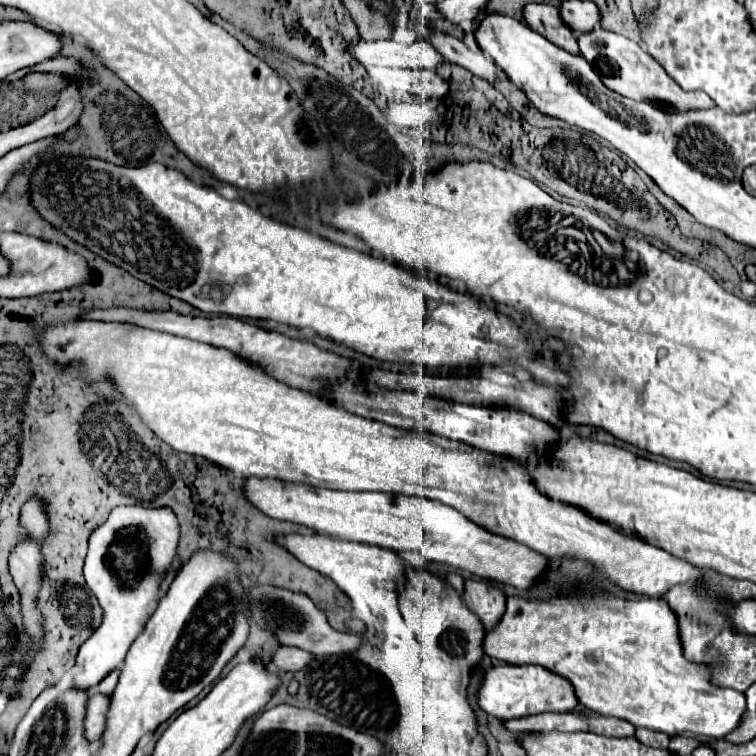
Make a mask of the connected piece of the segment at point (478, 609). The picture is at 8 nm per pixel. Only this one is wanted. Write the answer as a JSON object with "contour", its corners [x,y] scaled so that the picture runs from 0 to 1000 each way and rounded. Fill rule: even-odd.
{"contour":[[[616,767],[611,791],[616,802],[640,823],[643,833],[651,833],[664,820],[669,807],[669,788],[656,775],[638,767]]]}

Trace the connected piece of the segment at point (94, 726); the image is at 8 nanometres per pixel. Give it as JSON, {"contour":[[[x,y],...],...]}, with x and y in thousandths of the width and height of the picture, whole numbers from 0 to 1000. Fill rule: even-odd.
{"contour":[[[124,918],[119,921],[116,926],[116,934],[114,934],[114,976],[119,981],[130,979],[135,971],[138,971],[138,960],[140,960],[140,944],[146,939],[146,923],[148,921],[140,921],[140,918]]]}

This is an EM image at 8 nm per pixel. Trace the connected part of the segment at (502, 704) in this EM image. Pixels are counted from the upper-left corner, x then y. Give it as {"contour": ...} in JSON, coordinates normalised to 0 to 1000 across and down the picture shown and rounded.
{"contour":[[[669,878],[669,881],[653,881],[643,886],[632,931],[646,944],[661,952],[675,952],[675,950],[690,950],[704,944],[720,944],[720,942],[738,942],[738,944],[759,942],[759,937],[765,934],[765,923],[759,918],[759,907],[754,907],[749,897],[733,892],[730,886],[722,886],[720,881]]]}

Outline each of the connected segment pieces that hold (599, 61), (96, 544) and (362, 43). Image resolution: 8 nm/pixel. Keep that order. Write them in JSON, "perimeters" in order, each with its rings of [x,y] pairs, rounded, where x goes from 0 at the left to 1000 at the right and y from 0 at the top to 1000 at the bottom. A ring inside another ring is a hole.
{"perimeters":[[[[788,34],[783,42],[767,45],[765,58],[767,58],[770,74],[786,87],[786,93],[791,95],[796,108],[807,119],[823,124],[825,130],[836,130],[836,132],[847,132],[847,135],[881,135],[881,138],[892,140],[894,146],[944,143],[944,132],[934,122],[902,119],[881,98],[881,93],[876,93],[876,87],[870,82],[865,82],[865,77],[860,77],[860,71],[854,71],[841,56],[836,56],[820,45],[812,45],[812,42],[804,42],[799,37]]],[[[153,669],[138,696],[124,698],[116,717],[111,765],[116,778],[130,791],[138,812],[132,828],[106,854],[101,870],[106,886],[98,894],[101,910],[127,907],[143,889],[161,881],[172,852],[190,833],[193,820],[204,810],[209,794],[222,783],[222,775],[233,762],[230,738],[235,714],[235,685],[222,669]]],[[[466,53],[458,66],[481,85],[484,71],[497,82],[524,87],[524,90],[556,90],[556,93],[574,93],[587,82],[587,77],[563,56],[545,56],[545,58],[529,58],[521,53]]]]}

